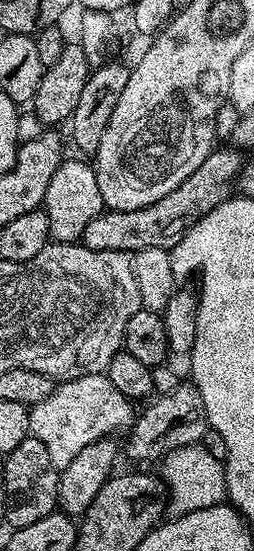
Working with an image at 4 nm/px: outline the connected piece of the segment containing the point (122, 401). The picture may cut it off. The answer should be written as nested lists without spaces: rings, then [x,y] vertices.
[[[105,374],[68,379],[59,382],[52,394],[30,408],[30,434],[48,449],[52,465],[61,469],[84,449],[84,445],[113,436],[113,431],[125,432],[135,421],[134,407],[131,399],[124,397]]]

